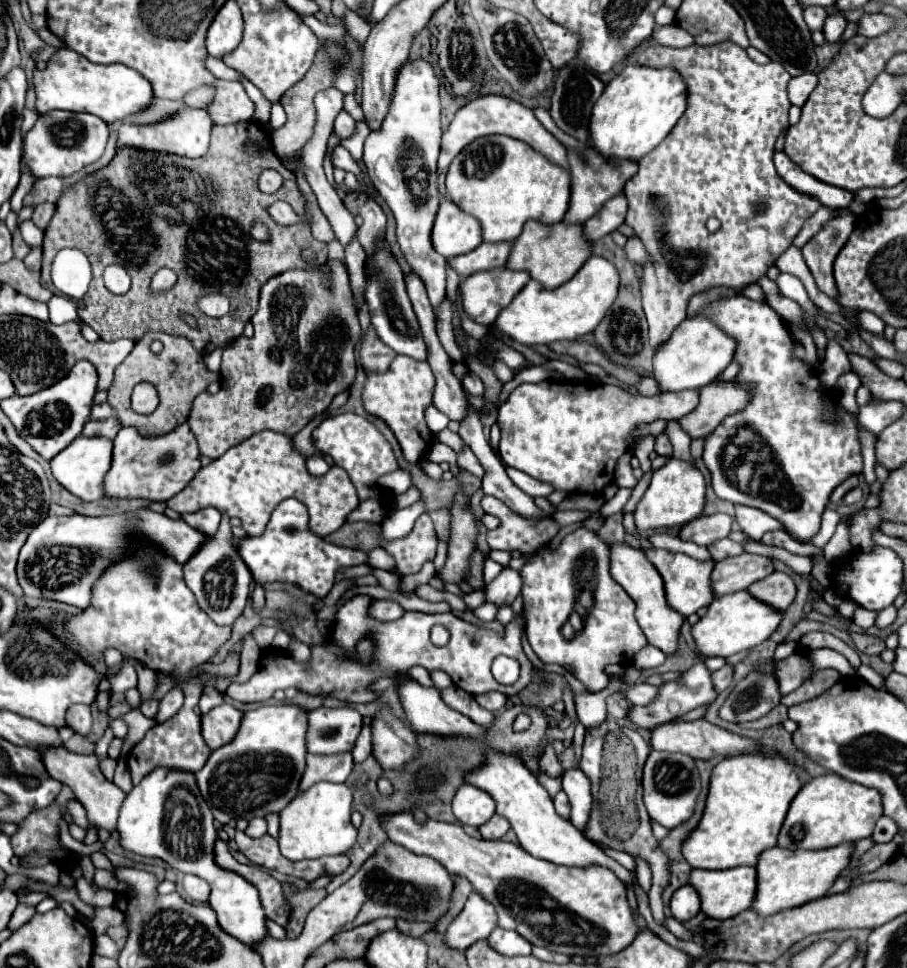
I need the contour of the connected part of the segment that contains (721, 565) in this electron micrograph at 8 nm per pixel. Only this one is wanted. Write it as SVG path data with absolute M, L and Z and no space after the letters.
M742 553L736 557L726 557L716 563L712 571L712 587L716 597L726 593L736 593L748 589L754 581L760 581L774 573L770 557Z

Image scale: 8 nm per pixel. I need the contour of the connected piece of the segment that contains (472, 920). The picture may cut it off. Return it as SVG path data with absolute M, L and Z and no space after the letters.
M472 891L464 909L454 917L444 933L444 943L450 949L466 951L480 939L486 939L486 933L496 929L496 913L488 901L482 901L478 893Z

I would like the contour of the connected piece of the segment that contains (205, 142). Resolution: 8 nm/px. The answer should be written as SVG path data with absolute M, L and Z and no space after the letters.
M188 105L180 107L174 115L168 119L156 123L156 125L132 125L122 123L118 129L118 145L134 145L140 149L158 149L164 153L178 153L186 157L202 157L202 153L208 151L210 145L210 131L214 127L214 121L210 119L208 109L192 109Z

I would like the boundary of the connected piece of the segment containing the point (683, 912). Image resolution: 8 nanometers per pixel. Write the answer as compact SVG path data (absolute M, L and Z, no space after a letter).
M684 885L684 887L676 889L672 895L672 901L670 901L670 909L672 909L672 917L678 919L680 923L690 921L700 911L698 891L692 885Z

